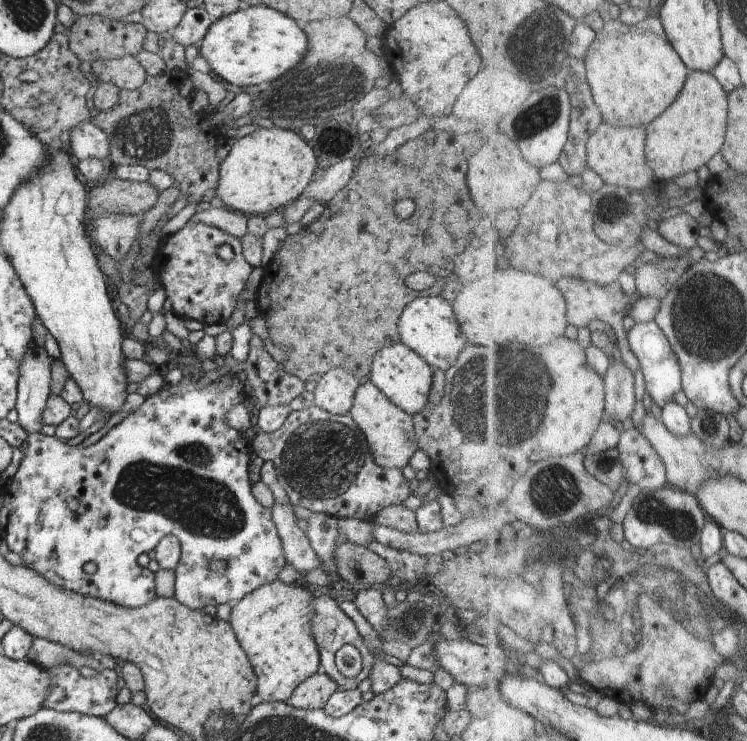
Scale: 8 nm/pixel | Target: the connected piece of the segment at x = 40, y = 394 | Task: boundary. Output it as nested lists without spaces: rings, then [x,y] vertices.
[[[33,341],[20,364],[16,412],[18,424],[30,435],[40,433],[42,410],[51,394],[51,360],[44,348]]]

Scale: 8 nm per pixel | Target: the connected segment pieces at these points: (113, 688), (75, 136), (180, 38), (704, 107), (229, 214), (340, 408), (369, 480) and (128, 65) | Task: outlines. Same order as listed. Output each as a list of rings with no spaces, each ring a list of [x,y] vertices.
[[[62,662],[58,666],[49,668],[48,672],[50,672],[52,684],[50,684],[50,690],[48,690],[48,696],[42,704],[42,708],[54,708],[60,712],[80,712],[80,714],[105,717],[119,705],[116,702],[119,693],[117,690],[118,673],[114,669],[100,669],[98,674],[94,674],[92,678],[84,678],[79,670],[66,664],[66,662]]]
[[[92,120],[78,124],[70,132],[70,146],[68,153],[75,161],[87,158],[97,158],[108,162],[110,156],[110,142],[102,128],[98,128]]]
[[[205,8],[188,9],[184,13],[182,22],[170,30],[168,34],[184,48],[199,45],[213,21],[214,18],[206,12]]]
[[[693,71],[676,104],[648,125],[647,154],[658,179],[669,182],[692,170],[700,170],[723,152],[731,123],[731,106],[731,93],[713,72]]]
[[[226,206],[220,208],[210,207],[208,210],[195,213],[187,224],[190,224],[190,222],[210,224],[239,239],[242,236],[246,236],[246,233],[249,232],[247,228],[247,217],[242,212],[230,210]]]
[[[346,366],[331,368],[316,383],[313,404],[330,414],[346,414],[353,404],[358,378]]]
[[[366,458],[364,468],[358,472],[356,482],[336,500],[308,500],[302,494],[294,492],[288,482],[279,482],[288,495],[289,502],[294,507],[304,507],[314,513],[324,513],[337,519],[355,518],[361,521],[372,520],[380,511],[392,505],[402,505],[402,502],[411,495],[409,480],[404,477],[401,468],[382,468],[373,458]]]
[[[128,55],[109,61],[95,61],[92,75],[100,82],[115,84],[119,89],[135,89],[144,84],[148,74],[135,56]]]

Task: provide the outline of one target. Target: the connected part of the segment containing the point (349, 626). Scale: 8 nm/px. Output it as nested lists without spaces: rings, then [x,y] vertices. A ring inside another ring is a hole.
[[[322,595],[320,597],[316,597],[314,599],[313,608],[315,609],[314,618],[312,618],[312,632],[314,634],[314,638],[316,640],[316,644],[318,646],[320,662],[320,669],[326,673],[334,682],[337,684],[338,691],[344,691],[348,689],[356,689],[358,684],[366,678],[372,670],[372,666],[374,666],[374,660],[376,660],[376,656],[372,653],[364,642],[362,641],[362,636],[358,633],[356,626],[354,625],[354,621],[350,619],[341,609],[338,603],[329,595]],[[352,644],[352,646],[356,646],[358,650],[360,650],[360,654],[362,654],[363,658],[363,666],[361,668],[361,672],[358,673],[358,676],[354,676],[354,678],[348,678],[348,676],[342,676],[340,674],[340,670],[336,668],[335,656],[336,652],[342,648],[342,646],[346,646]]]

